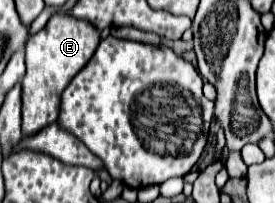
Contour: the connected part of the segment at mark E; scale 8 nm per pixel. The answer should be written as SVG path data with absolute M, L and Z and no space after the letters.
M50 17L46 27L34 33L26 43L26 75L22 79L22 133L36 135L58 119L58 103L64 87L90 61L100 35L90 23L74 17Z

